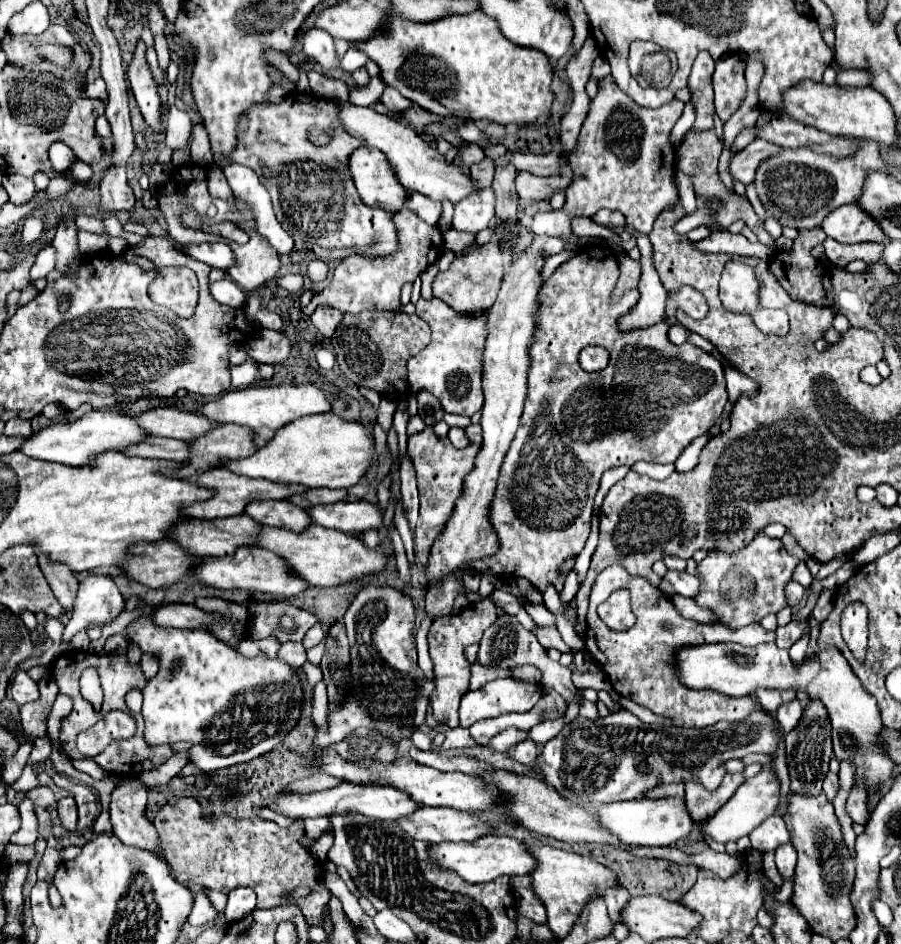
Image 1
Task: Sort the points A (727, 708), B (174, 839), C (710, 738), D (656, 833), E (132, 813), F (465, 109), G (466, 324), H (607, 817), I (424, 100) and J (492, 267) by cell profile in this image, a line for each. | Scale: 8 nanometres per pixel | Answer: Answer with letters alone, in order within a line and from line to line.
A
B
C
D H
E
F I
G
J

